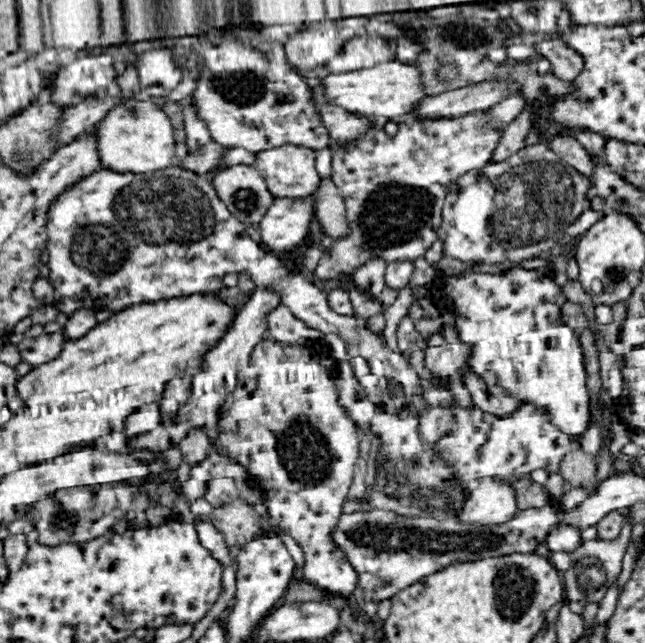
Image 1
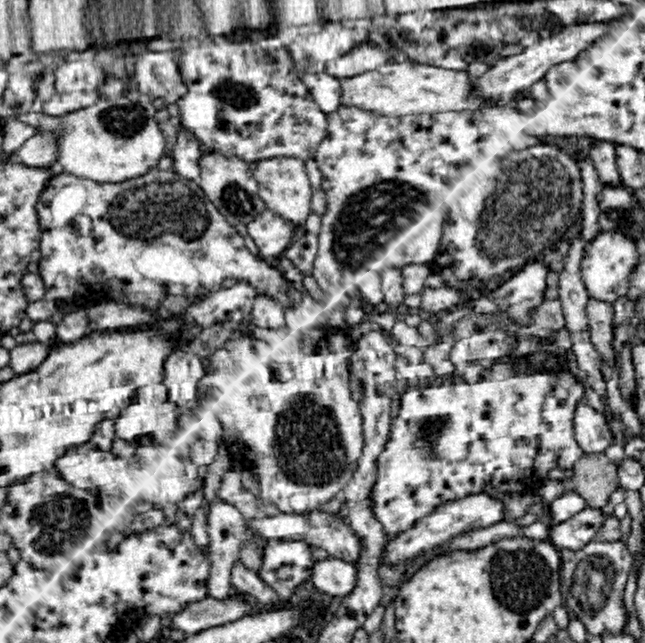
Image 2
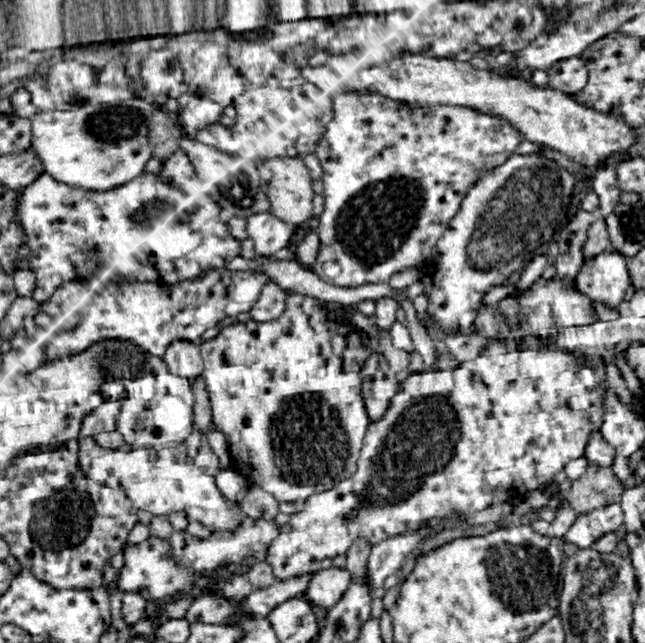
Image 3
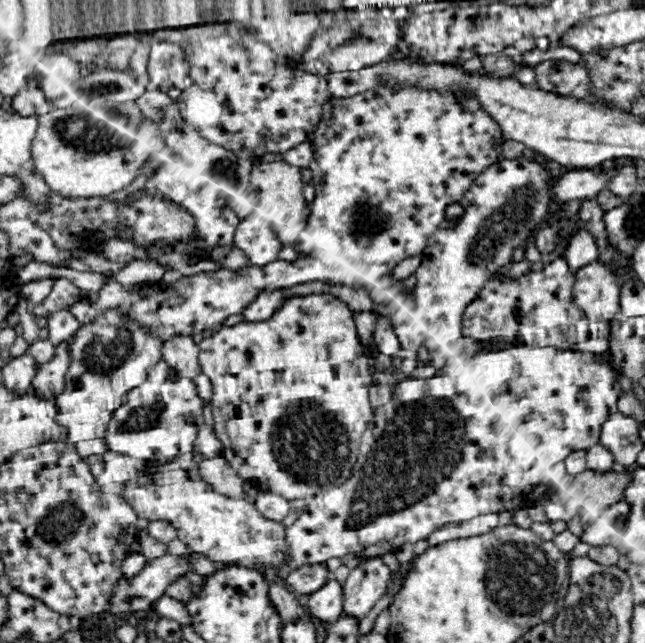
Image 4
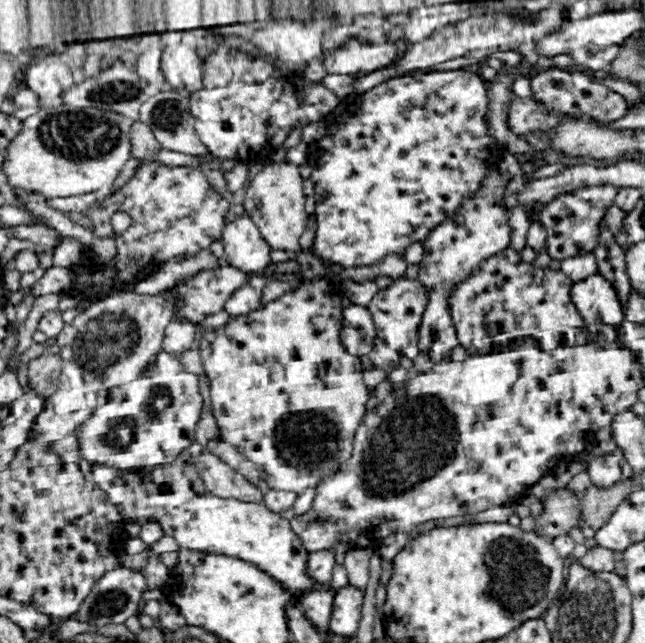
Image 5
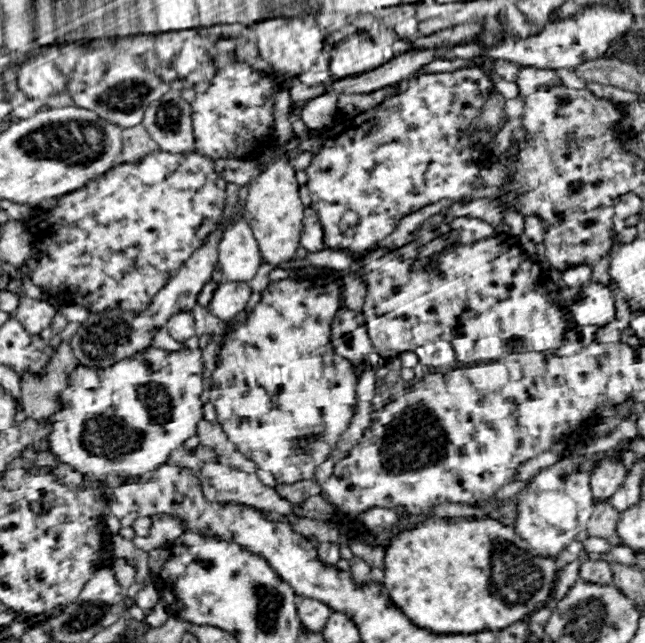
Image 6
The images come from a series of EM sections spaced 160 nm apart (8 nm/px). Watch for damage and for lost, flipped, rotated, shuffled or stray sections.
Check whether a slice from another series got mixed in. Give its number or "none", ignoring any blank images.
none

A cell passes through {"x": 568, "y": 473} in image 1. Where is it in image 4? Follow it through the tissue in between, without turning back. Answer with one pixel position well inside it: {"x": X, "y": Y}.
{"x": 590, "y": 493}

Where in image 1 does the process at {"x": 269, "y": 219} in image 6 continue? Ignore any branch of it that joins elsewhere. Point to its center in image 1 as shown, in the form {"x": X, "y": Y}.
{"x": 290, "y": 171}

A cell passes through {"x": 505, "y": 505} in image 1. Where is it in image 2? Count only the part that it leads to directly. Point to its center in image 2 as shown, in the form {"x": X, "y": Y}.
{"x": 480, "y": 510}

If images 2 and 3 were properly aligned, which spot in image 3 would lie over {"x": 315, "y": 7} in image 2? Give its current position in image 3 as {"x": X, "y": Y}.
{"x": 316, "y": 5}

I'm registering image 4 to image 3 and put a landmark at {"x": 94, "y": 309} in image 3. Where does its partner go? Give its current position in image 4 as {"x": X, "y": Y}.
{"x": 96, "y": 315}

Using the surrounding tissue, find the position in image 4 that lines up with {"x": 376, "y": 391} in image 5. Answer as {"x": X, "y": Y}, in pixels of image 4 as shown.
{"x": 380, "y": 394}

